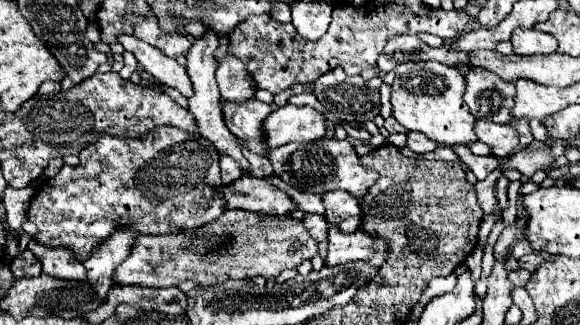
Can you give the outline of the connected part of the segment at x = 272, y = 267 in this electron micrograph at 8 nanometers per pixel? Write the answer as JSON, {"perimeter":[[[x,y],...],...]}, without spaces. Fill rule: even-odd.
{"perimeter":[[[228,209],[216,221],[212,221],[196,231],[188,231],[188,235],[176,233],[176,235],[140,235],[140,237],[136,237],[132,253],[114,271],[114,283],[116,285],[144,285],[144,287],[176,287],[178,283],[194,281],[196,285],[218,285],[228,279],[254,279],[258,275],[268,281],[268,279],[278,277],[286,269],[298,269],[298,265],[302,261],[312,261],[316,253],[318,253],[318,241],[312,239],[310,233],[304,229],[304,221],[292,219],[292,217],[262,215],[262,213],[252,213],[252,211],[244,211],[244,209]],[[212,235],[230,235],[232,243],[218,247],[210,255],[196,255],[186,249],[194,237],[212,237]]]}

